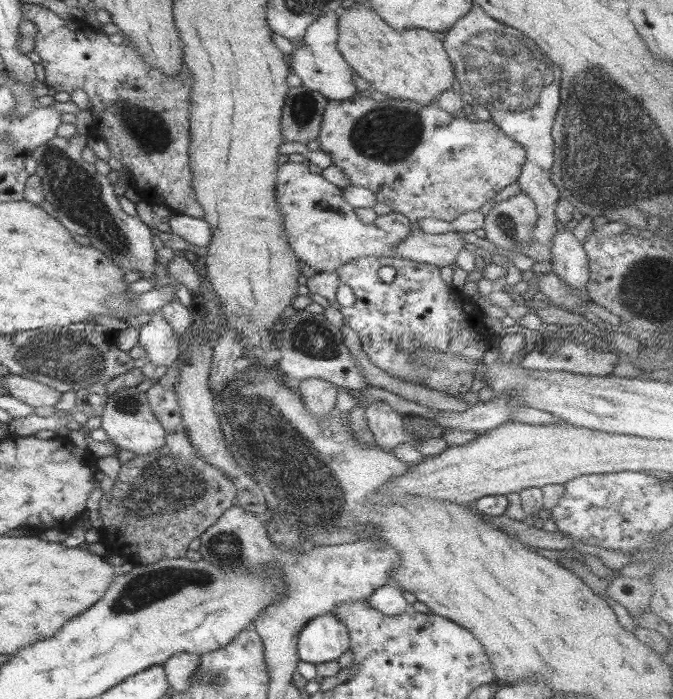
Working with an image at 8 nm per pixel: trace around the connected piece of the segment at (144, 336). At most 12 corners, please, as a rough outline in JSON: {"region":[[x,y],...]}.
{"region":[[160,311],[139,330],[148,363],[172,366],[176,334]]}

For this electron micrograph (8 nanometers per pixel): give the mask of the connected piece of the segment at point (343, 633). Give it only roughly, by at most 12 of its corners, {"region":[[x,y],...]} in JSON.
{"region":[[334,614],[309,620],[299,636],[300,661],[338,661],[350,632]]}

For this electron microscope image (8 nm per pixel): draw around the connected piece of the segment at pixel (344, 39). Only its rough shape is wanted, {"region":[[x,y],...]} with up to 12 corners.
{"region":[[338,12],[337,47],[372,91],[435,103],[455,73],[443,42]]}

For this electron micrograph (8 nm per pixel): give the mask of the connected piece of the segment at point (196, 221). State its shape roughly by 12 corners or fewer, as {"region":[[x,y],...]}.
{"region":[[170,215],[169,232],[207,249],[210,226],[200,218]]}

